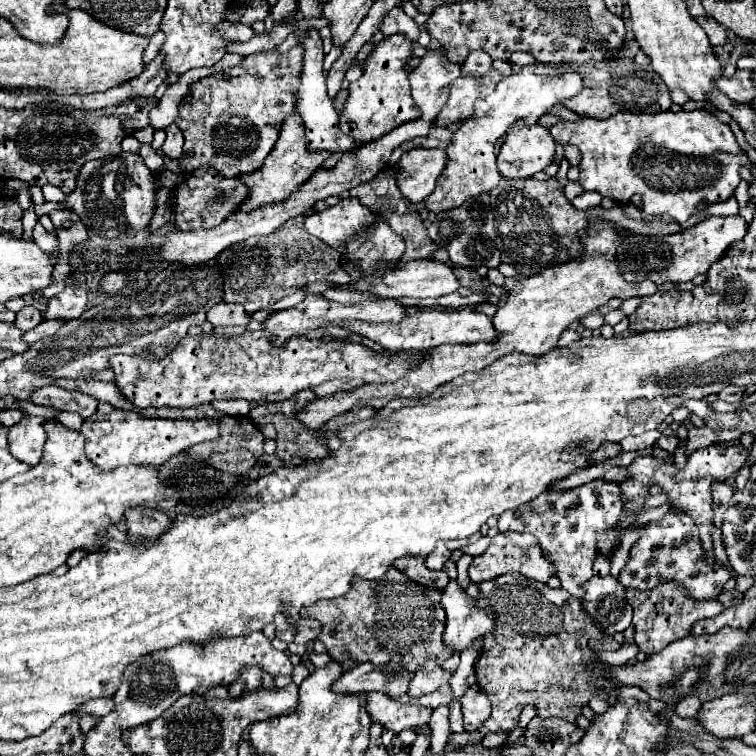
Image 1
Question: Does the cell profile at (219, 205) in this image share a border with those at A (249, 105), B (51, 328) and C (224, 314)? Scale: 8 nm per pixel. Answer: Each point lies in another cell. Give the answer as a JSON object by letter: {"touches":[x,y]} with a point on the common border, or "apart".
{"A":{"touches":[216,170]},"B":"apart","C":"apart"}

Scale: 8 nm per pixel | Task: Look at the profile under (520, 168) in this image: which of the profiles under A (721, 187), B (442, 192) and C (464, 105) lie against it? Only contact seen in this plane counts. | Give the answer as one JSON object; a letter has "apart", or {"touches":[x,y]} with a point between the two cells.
{"A":{"touches":[552,135]},"B":{"touches":[517,123]},"C":"apart"}

